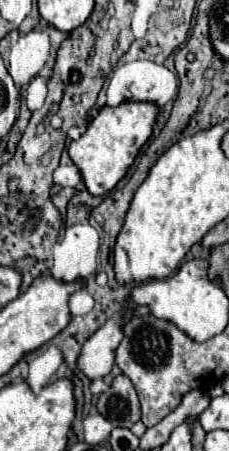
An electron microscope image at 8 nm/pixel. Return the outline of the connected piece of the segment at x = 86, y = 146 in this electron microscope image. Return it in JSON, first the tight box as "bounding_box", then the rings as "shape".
{"bounding_box":[69,103,159,195],"shape":[[[121,103],[117,107],[103,107],[99,115],[87,125],[87,131],[69,145],[69,157],[77,165],[85,189],[91,195],[109,193],[133,165],[141,147],[151,137],[159,107],[153,103]]]}

